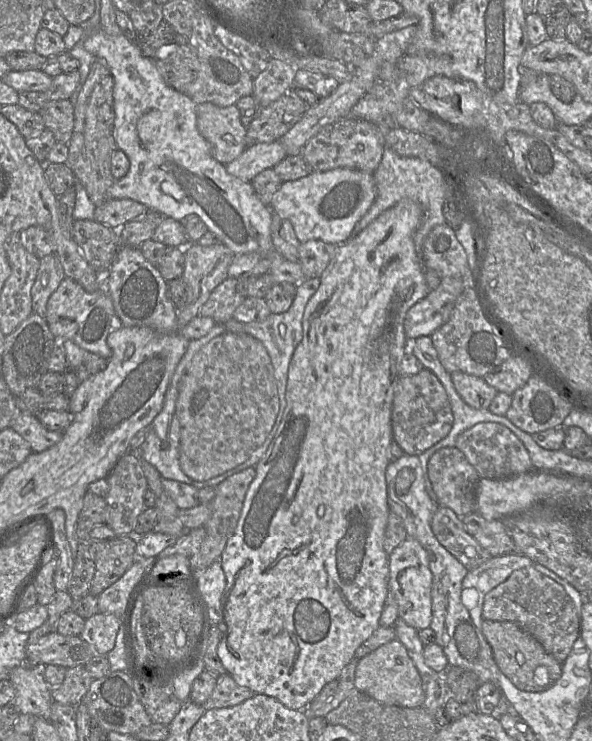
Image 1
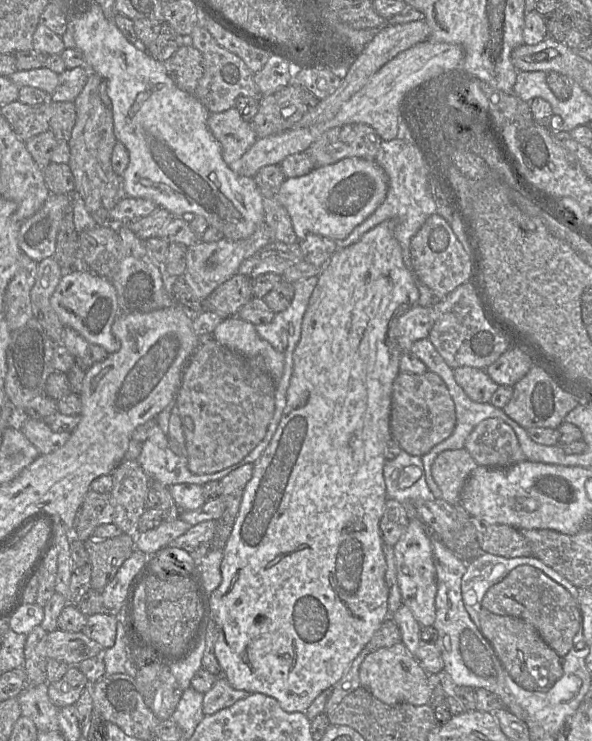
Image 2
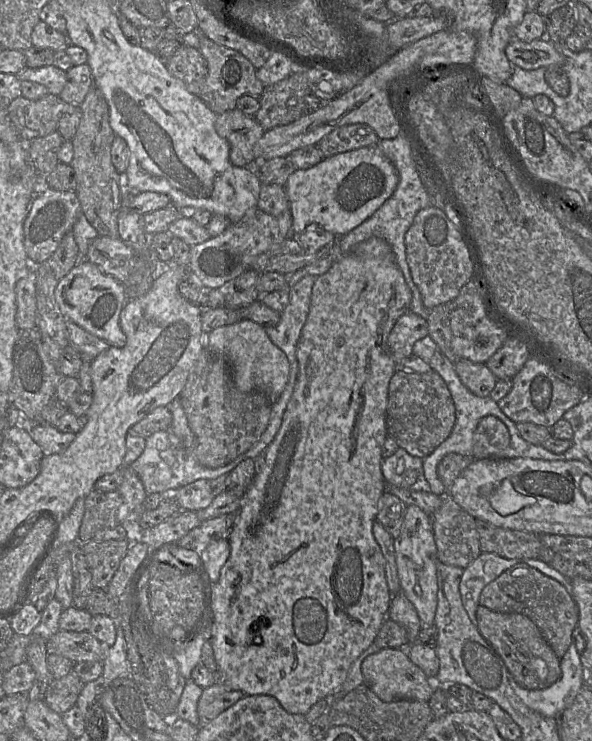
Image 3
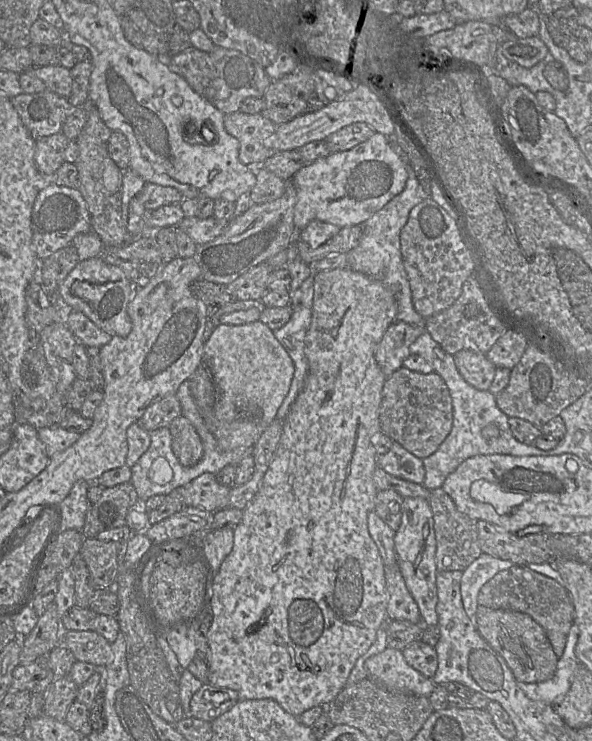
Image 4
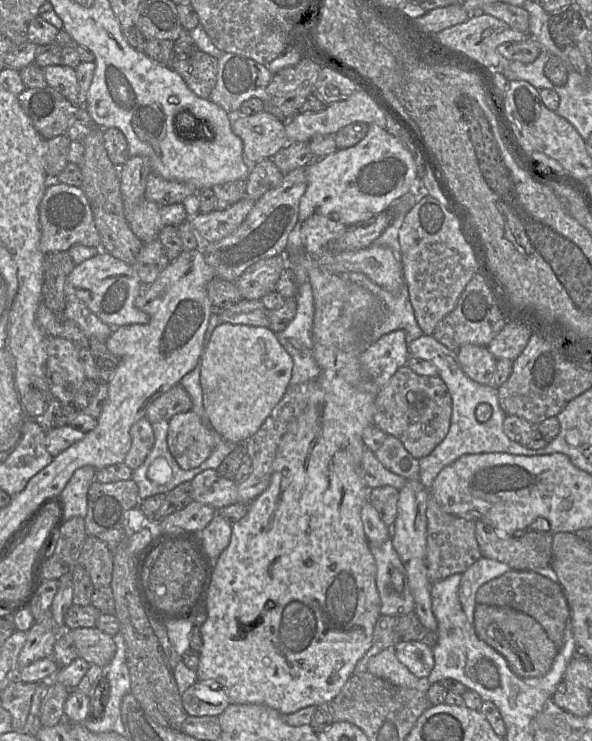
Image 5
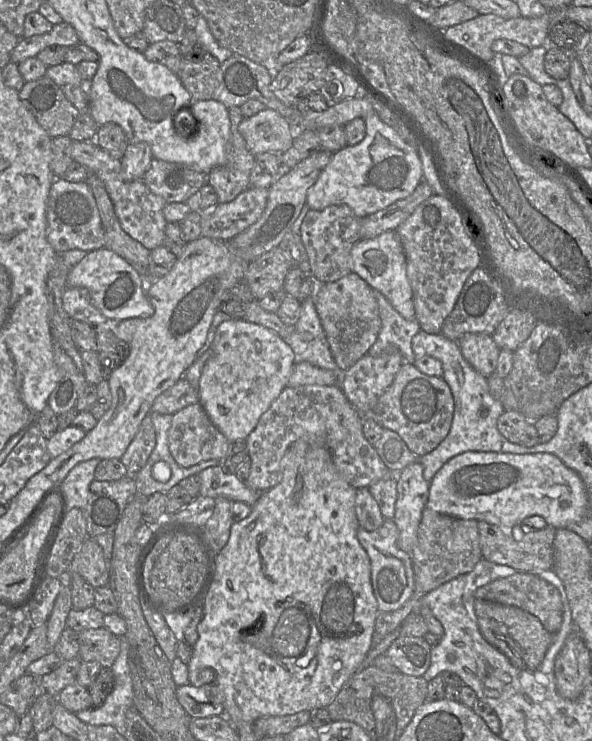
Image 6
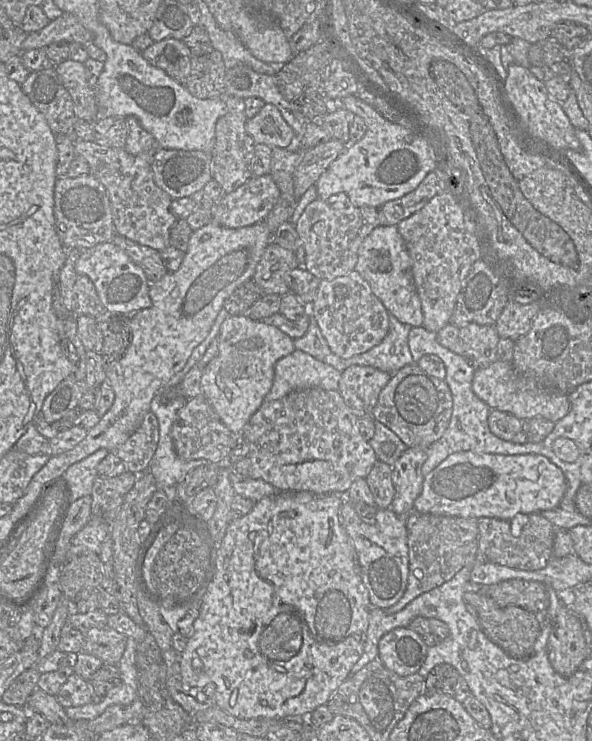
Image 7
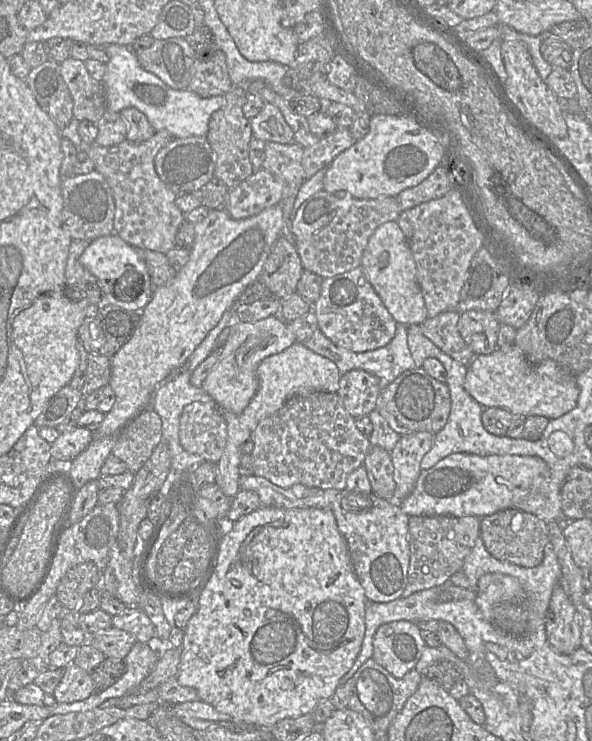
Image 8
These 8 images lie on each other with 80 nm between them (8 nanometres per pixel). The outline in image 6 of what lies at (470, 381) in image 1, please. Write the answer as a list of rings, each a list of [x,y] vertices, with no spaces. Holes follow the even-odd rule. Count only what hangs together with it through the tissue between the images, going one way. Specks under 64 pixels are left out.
[[[466,333],[457,342],[465,360],[479,374],[488,378],[495,372],[500,349],[491,335]]]

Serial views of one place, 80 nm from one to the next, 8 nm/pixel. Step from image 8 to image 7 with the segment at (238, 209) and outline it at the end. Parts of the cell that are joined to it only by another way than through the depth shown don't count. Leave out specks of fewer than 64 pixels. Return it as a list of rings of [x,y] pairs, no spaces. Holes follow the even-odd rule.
[[[271,175],[252,176],[234,191],[225,194],[211,211],[211,221],[226,228],[242,228],[264,221],[280,198],[281,192]]]

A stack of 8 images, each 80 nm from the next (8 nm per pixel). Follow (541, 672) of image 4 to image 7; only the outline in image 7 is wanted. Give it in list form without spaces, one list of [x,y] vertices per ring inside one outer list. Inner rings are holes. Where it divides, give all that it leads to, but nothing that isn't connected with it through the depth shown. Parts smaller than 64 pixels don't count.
[[[470,591],[465,592],[463,597],[475,609],[480,627],[489,640],[516,659],[527,659],[534,654],[535,642],[540,634],[537,615],[515,605],[502,605],[485,595]]]

